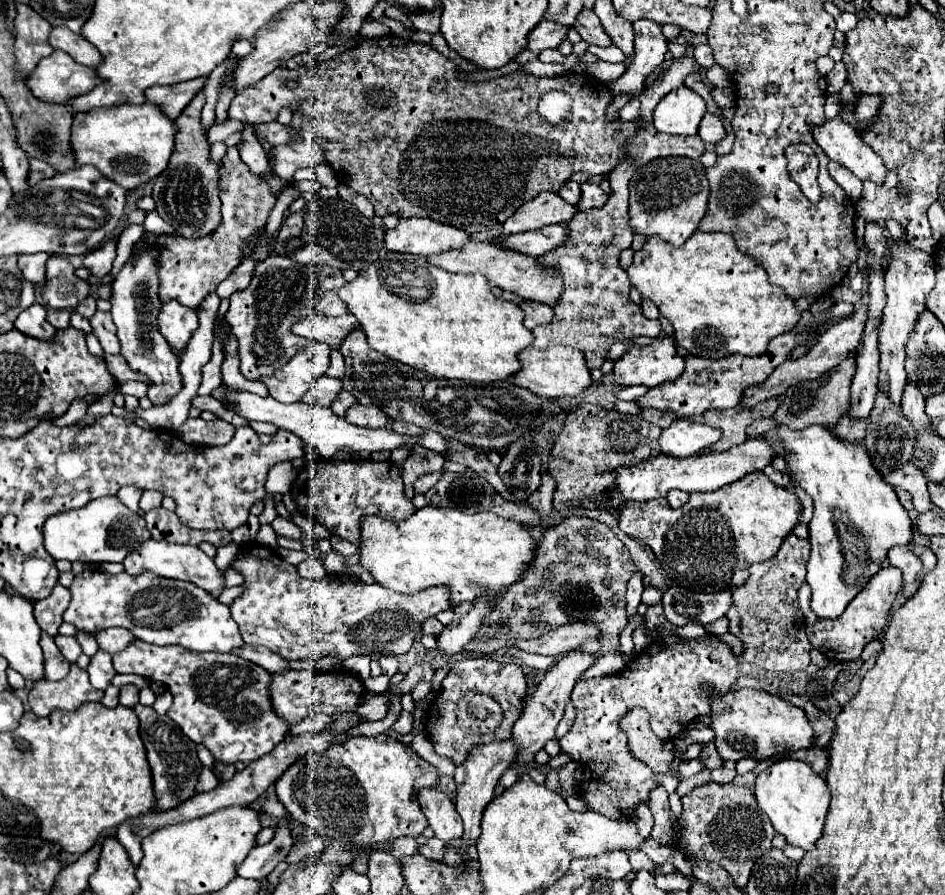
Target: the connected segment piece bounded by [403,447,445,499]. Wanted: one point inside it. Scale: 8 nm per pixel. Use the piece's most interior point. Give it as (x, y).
(421, 461)

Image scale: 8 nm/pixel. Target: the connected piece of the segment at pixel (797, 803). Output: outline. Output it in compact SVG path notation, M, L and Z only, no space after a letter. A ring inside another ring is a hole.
M779 759L769 769L759 773L755 785L759 807L767 813L775 831L785 837L785 843L801 847L805 851L813 851L817 839L821 839L831 801L831 793L827 789L825 779L803 761Z

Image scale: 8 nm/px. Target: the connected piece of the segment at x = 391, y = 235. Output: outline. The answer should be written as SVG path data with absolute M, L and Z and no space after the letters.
M411 217L401 219L397 227L385 231L385 249L413 255L433 255L447 249L459 249L469 241L469 235L451 225L441 225L431 219Z

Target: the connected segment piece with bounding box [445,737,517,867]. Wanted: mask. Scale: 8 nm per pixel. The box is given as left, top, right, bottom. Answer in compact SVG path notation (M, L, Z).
M509 737L509 739L503 739L503 741L491 741L487 745L477 745L477 751L473 751L463 761L463 765L459 765L455 769L455 775L453 775L453 779L457 783L457 801L455 801L455 805L457 805L457 813L463 819L465 833L459 841L449 843L449 849L445 851L445 865L449 865L449 867L463 867L465 865L459 859L457 851L463 851L463 855L467 855L467 845L477 841L477 837L481 833L483 811L489 805L489 801L495 797L495 787L497 787L501 775L513 765L515 757L517 757L517 743Z

